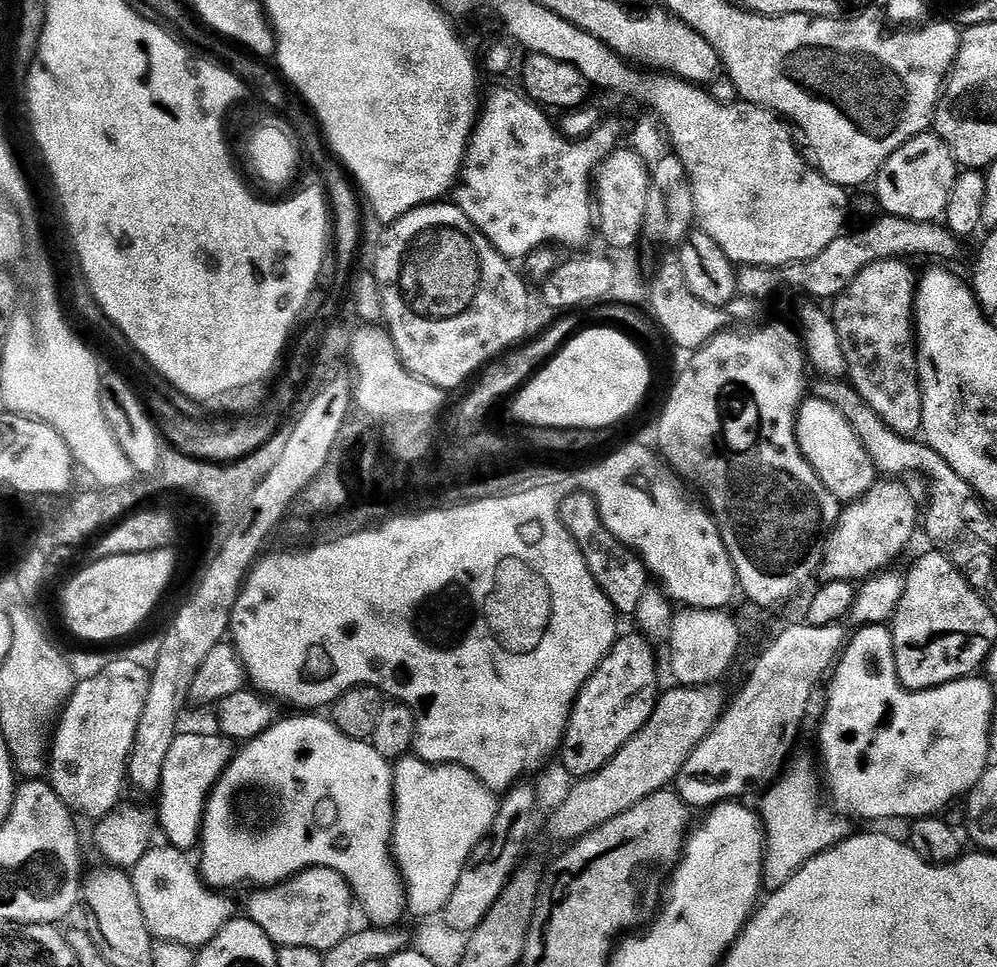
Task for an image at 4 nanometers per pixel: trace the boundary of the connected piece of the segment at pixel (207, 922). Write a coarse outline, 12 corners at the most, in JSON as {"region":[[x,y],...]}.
{"region":[[183,849],[130,875],[153,937],[201,948],[239,912]]}

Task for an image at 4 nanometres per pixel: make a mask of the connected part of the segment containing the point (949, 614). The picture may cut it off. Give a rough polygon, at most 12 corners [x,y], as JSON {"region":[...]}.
{"region":[[940,551],[903,577],[890,619],[907,688],[940,662],[940,632],[979,593]]}

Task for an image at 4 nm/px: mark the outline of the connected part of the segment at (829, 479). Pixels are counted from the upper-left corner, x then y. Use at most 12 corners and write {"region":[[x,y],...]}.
{"region":[[827,400],[796,414],[806,462],[836,501],[854,501],[877,468]]}

